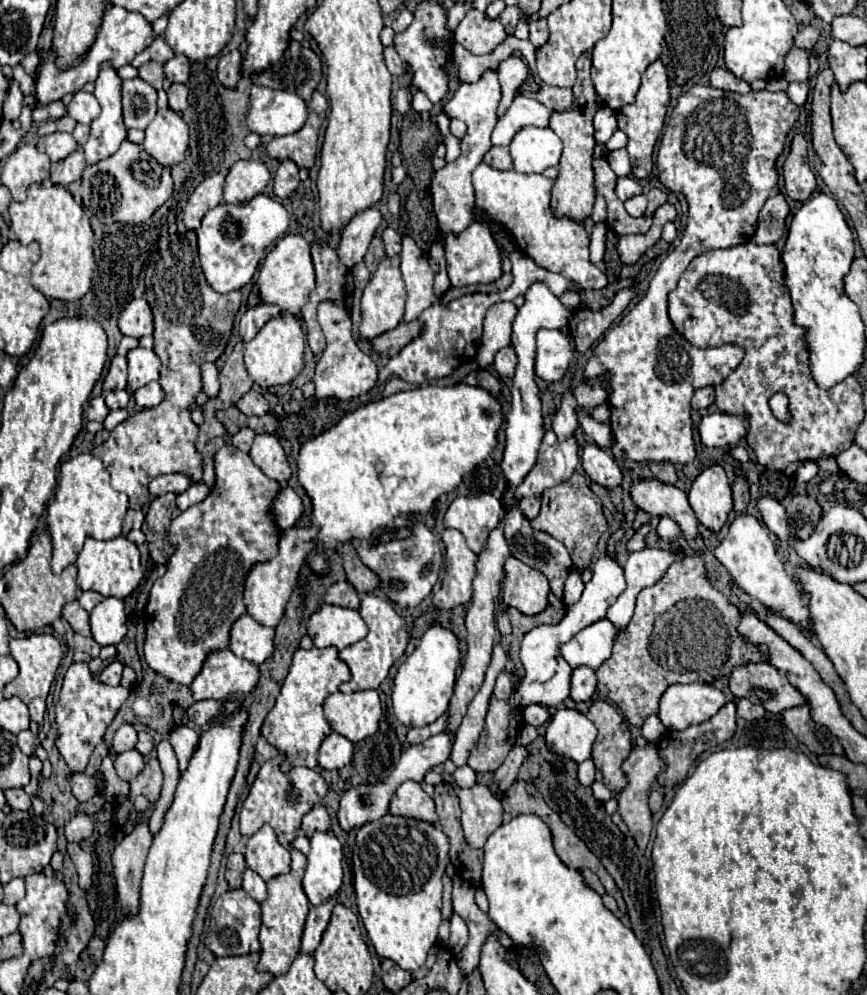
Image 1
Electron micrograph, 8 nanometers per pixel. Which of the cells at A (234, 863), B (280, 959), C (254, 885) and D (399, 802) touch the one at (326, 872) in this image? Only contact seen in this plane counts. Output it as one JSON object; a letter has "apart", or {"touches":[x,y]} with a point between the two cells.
{"A":"apart","B":{"touches":[302,884]},"C":"apart","D":"apart"}

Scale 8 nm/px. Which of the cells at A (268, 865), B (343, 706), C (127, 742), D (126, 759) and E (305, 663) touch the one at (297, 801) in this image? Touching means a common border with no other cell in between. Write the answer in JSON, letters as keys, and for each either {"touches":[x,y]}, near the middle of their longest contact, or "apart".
{"A":{"touches":[275,834]},"B":"apart","C":"apart","D":"apart","E":{"touches":[293,766]}}

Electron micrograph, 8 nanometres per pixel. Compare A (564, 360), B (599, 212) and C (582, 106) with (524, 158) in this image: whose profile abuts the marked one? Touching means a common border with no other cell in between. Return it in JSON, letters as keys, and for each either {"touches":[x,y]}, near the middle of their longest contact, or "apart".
{"A":"apart","B":"apart","C":{"touches":[561,142]}}

